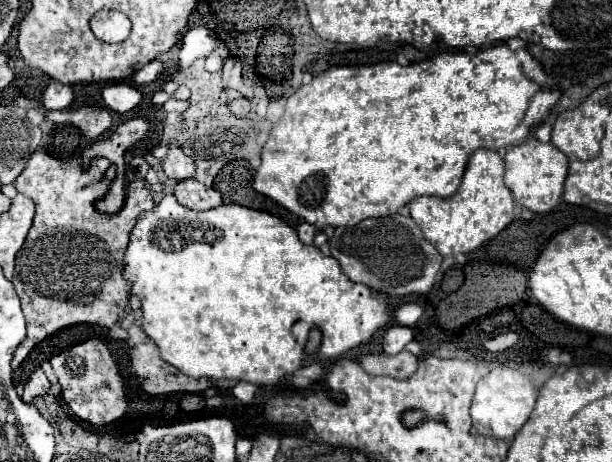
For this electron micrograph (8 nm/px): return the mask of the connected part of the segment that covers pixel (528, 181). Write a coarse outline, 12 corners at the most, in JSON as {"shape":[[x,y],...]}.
{"shape":[[534,137],[504,157],[504,183],[534,213],[558,205],[568,159]]}

